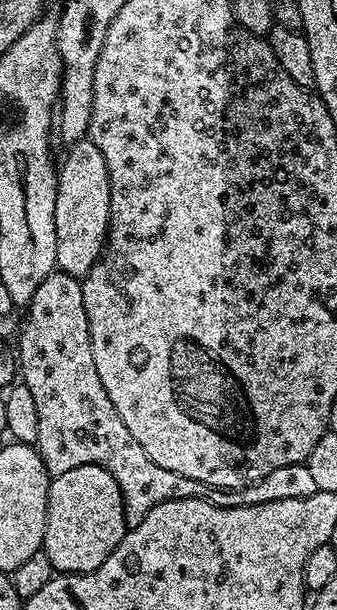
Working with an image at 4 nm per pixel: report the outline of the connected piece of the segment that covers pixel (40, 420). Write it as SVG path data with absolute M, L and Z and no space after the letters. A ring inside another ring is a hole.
M55 272L49 274L42 284L36 288L29 306L25 307L26 319L18 330L18 362L21 385L32 392L36 404L37 431L36 449L40 460L44 460L44 468L51 478L68 472L72 466L99 466L104 468L120 484L122 503L126 513L127 527L140 524L144 516L156 504L164 504L177 498L200 498L203 495L217 506L251 506L252 504L268 504L272 500L296 500L304 496L318 493L316 483L309 474L305 462L284 464L280 468L268 472L255 483L248 484L239 490L221 490L200 484L200 480L188 480L188 476L180 476L176 472L168 472L168 468L160 468L160 464L152 464L148 460L148 452L132 440L132 432L124 428L124 420L120 420L120 412L112 408L112 400L108 400L108 392L104 392L104 384L100 384L100 372L96 372L96 360L92 360L92 340L88 332L88 316L84 312L84 296L82 283L70 274Z

